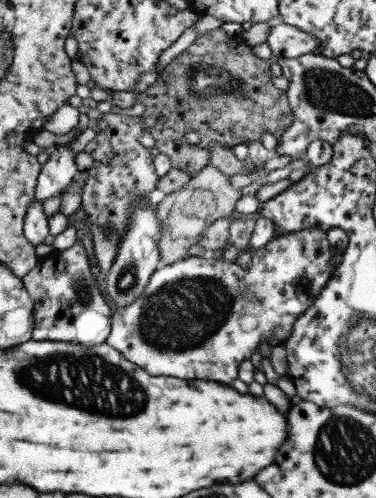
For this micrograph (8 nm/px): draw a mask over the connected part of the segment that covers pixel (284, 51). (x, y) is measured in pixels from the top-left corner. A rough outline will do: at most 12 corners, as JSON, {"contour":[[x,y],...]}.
{"contour":[[279,20],[265,42],[276,58],[320,48],[314,34]]}

